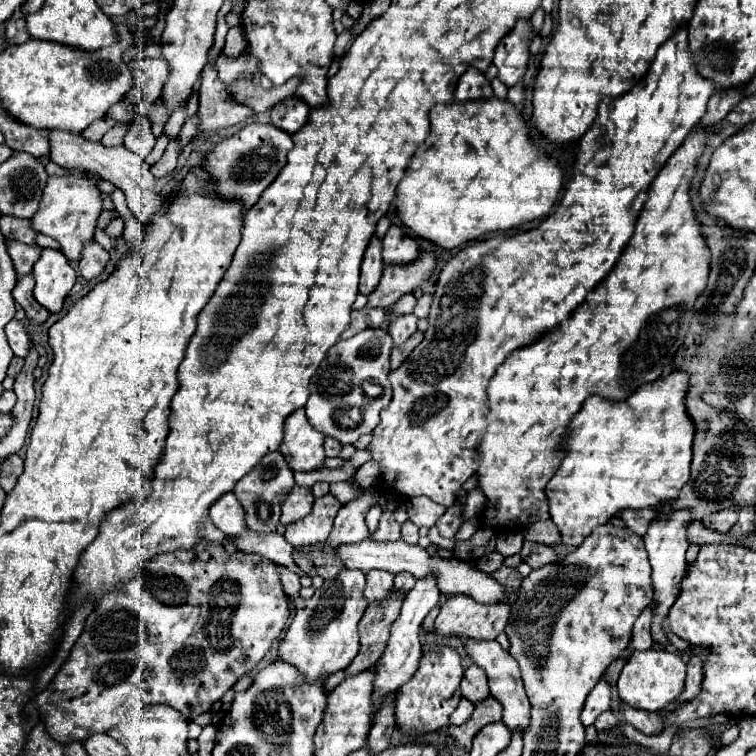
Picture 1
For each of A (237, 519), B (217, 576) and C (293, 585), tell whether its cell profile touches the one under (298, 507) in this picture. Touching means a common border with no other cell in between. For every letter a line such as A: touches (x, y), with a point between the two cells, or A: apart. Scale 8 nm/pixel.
A: apart
B: apart
C: apart

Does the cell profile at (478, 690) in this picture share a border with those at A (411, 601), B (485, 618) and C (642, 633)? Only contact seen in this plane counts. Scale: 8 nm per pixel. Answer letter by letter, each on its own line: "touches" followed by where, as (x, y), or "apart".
A: apart
B: apart
C: apart

